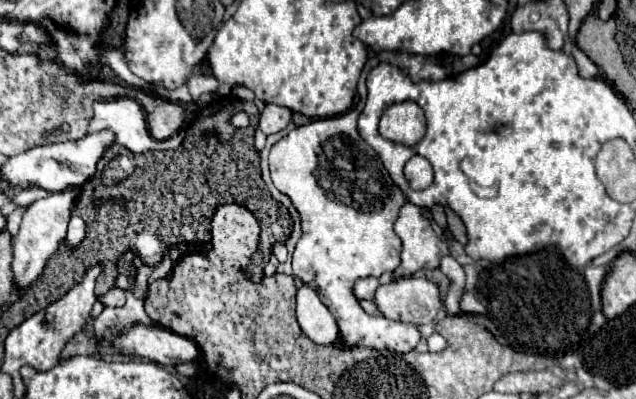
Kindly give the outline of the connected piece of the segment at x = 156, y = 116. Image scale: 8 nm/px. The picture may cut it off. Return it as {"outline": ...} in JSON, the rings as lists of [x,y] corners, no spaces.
{"outline":[[[129,88],[129,98],[135,98],[139,102],[139,106],[143,106],[143,112],[149,118],[149,122],[147,122],[149,132],[157,140],[171,138],[183,126],[185,112],[181,106],[177,106],[169,100],[163,100],[159,96],[151,96],[143,90],[135,90],[135,88]]]}

